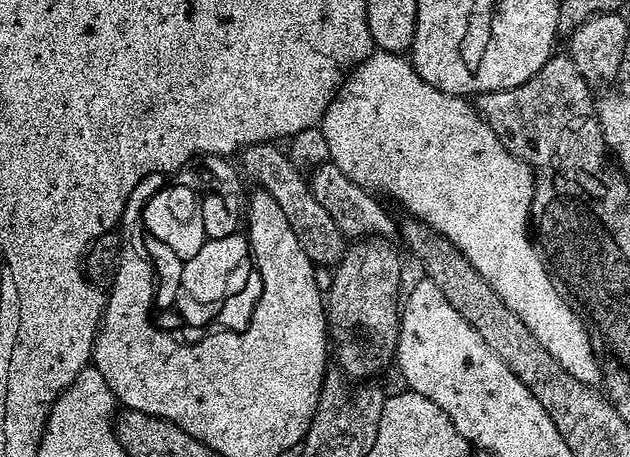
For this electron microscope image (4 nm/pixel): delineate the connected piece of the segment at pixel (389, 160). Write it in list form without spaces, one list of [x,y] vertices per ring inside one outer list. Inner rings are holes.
[[[376,49],[373,50],[372,54],[367,55],[361,63],[355,64],[349,70],[344,82],[336,88],[332,104],[326,109],[326,113],[318,126],[320,132],[326,137],[328,159],[350,181],[356,182],[359,186],[371,189],[376,193],[379,193],[378,191],[385,191],[390,198],[397,199],[405,207],[406,210],[404,211],[409,216],[420,219],[425,225],[432,227],[433,230],[441,234],[442,237],[448,238],[466,257],[466,261],[470,261],[470,265],[474,265],[474,269],[478,269],[478,273],[488,282],[490,289],[494,289],[494,293],[498,293],[498,297],[502,297],[502,301],[506,301],[506,305],[510,305],[510,309],[514,309],[514,313],[518,313],[522,325],[526,325],[526,329],[532,331],[532,335],[538,341],[538,345],[542,345],[542,349],[546,349],[546,353],[550,353],[550,357],[554,357],[554,361],[558,361],[558,365],[562,365],[562,369],[566,369],[566,373],[570,373],[580,383],[596,385],[601,382],[601,360],[597,356],[595,359],[594,356],[588,355],[592,351],[592,343],[594,347],[593,336],[590,334],[581,312],[565,296],[560,294],[559,287],[553,283],[552,276],[539,250],[534,249],[533,240],[530,238],[530,212],[534,196],[533,172],[526,169],[526,164],[519,155],[511,155],[502,145],[502,141],[498,141],[494,129],[481,117],[480,112],[476,110],[475,106],[467,98],[458,95],[448,95],[444,91],[434,89],[434,85],[430,85],[423,79],[403,54],[392,54]]]

